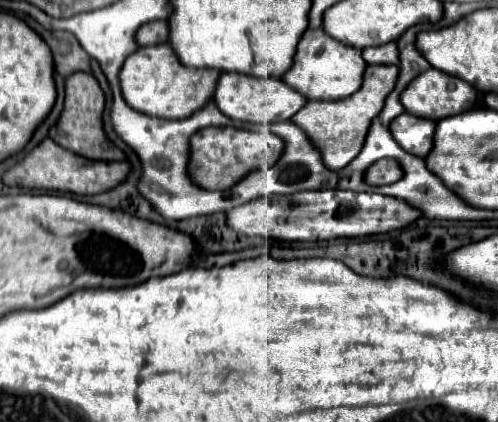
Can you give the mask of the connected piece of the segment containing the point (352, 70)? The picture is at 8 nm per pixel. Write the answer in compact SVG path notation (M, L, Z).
M305 30L297 44L295 62L281 76L281 80L293 90L299 90L299 94L303 94L307 100L341 100L361 88L365 68L367 62L363 62L357 48L333 40L323 30Z

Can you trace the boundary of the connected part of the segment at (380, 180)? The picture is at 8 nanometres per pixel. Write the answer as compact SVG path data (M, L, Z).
M379 160L379 162L375 162L375 164L367 170L367 174L365 174L365 178L369 180L369 184L373 184L373 186L397 182L401 176L403 176L401 166L399 166L395 160Z

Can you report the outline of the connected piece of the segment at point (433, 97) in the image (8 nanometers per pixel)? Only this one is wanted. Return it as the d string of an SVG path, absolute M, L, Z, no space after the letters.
M429 68L423 74L419 74L401 94L401 102L403 102L405 112L421 116L421 118L429 118L429 120L441 120L441 118L465 112L471 106L475 106L477 98L479 98L477 90L473 86L469 88L469 84L465 80L459 80L459 78L449 76L449 74L435 70L435 68Z

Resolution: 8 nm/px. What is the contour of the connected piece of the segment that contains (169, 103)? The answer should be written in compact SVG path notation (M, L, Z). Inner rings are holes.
M157 44L157 46L143 46L135 50L123 64L119 72L119 86L121 94L127 102L137 112L143 112L147 116L157 116L157 118L187 118L213 96L215 84L217 84L219 72L215 70L189 70L183 66L177 58L171 46Z

